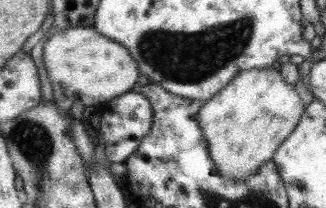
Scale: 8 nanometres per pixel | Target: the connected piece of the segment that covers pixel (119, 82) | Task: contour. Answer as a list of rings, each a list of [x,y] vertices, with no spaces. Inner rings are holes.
[[[91,24],[68,27],[49,36],[42,49],[42,65],[55,91],[56,107],[63,114],[75,101],[83,106],[97,106],[130,91],[140,75],[137,62],[126,47],[108,39]]]

